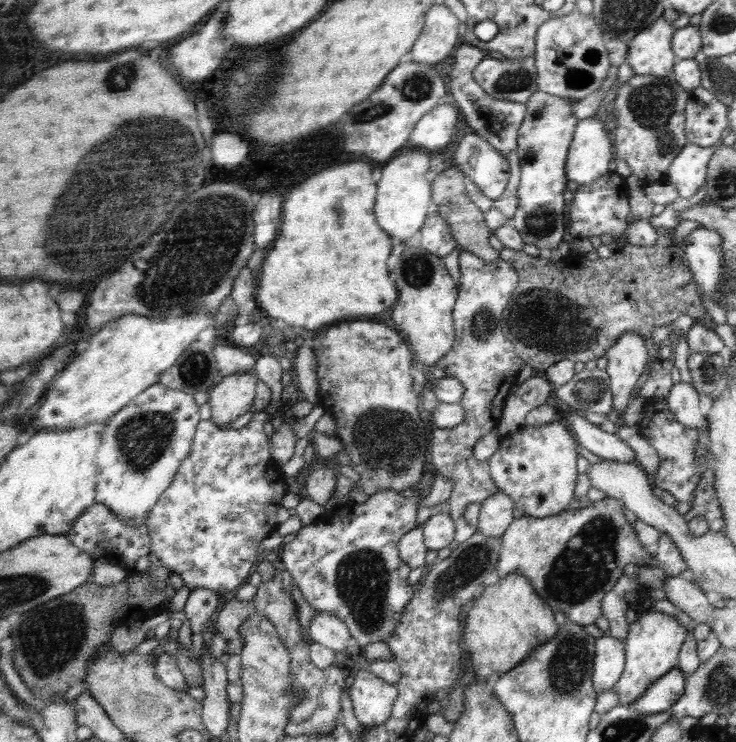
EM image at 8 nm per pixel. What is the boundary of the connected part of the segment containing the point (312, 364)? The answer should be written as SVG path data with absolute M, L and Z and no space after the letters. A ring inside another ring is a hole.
M302 343L298 350L296 364L297 386L303 391L305 402L308 407L320 402L320 362L318 353L311 343Z

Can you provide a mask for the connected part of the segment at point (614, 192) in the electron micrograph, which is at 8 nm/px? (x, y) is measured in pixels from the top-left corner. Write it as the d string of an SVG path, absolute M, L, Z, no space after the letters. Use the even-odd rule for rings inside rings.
M608 172L592 184L578 185L574 193L568 214L569 234L574 237L600 236L610 234L614 240L625 236L628 244L636 246L654 246L658 231L648 221L634 220L628 205L628 185L618 173Z

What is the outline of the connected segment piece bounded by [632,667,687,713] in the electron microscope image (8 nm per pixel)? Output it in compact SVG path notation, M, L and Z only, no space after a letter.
M678 667L650 684L650 689L632 704L640 713L657 713L672 708L685 692L686 677Z

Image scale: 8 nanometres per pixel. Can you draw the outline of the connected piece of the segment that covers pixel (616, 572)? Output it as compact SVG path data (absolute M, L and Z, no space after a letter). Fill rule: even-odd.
M606 497L603 500L592 502L585 508L570 510L568 507L560 514L534 518L521 514L518 520L510 523L508 530L502 535L503 550L501 563L498 568L498 576L506 579L509 575L525 576L525 580L533 586L537 596L553 611L564 612L568 621L584 627L598 623L601 617L602 598L609 592L624 574L624 568L628 564L639 567L652 565L653 554L648 553L646 548L640 544L632 524L628 523L624 503L621 500Z

